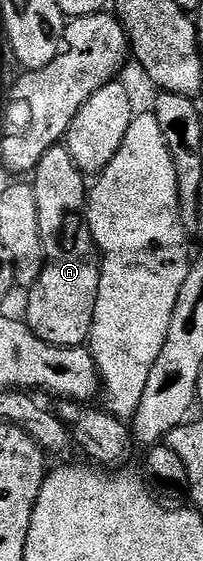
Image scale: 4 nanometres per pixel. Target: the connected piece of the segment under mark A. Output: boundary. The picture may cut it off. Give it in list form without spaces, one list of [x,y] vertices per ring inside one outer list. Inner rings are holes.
[[[68,145],[51,146],[39,160],[31,174],[31,185],[35,192],[35,204],[39,208],[41,239],[45,241],[45,267],[37,283],[28,291],[29,303],[25,306],[24,321],[34,334],[52,346],[84,347],[89,341],[95,316],[95,300],[99,292],[101,264],[99,251],[93,242],[87,218],[87,178],[75,164]]]

